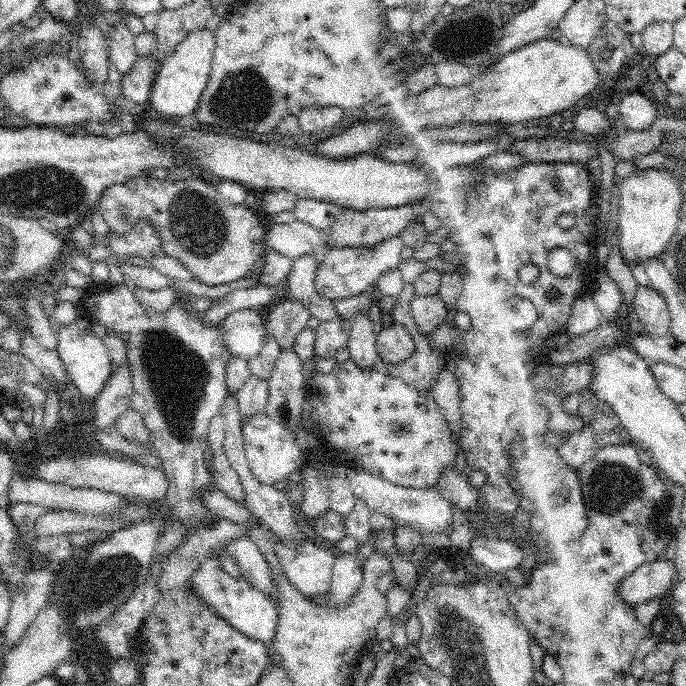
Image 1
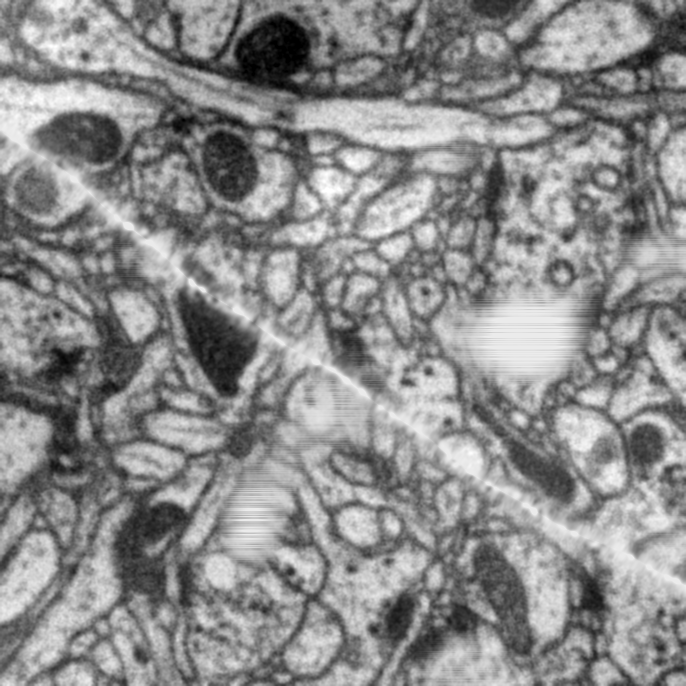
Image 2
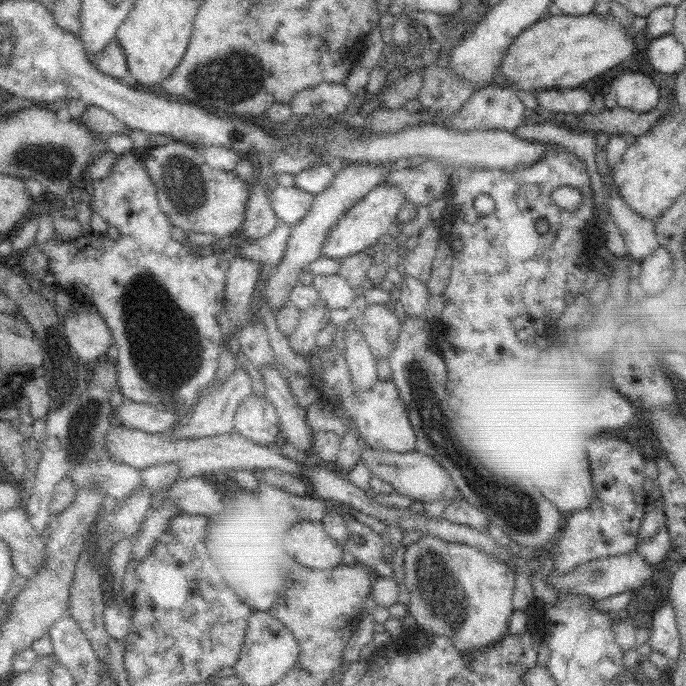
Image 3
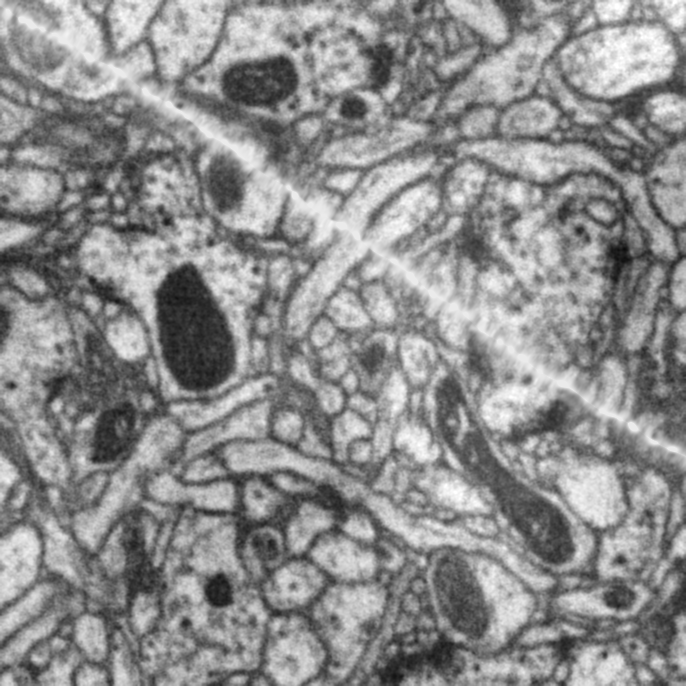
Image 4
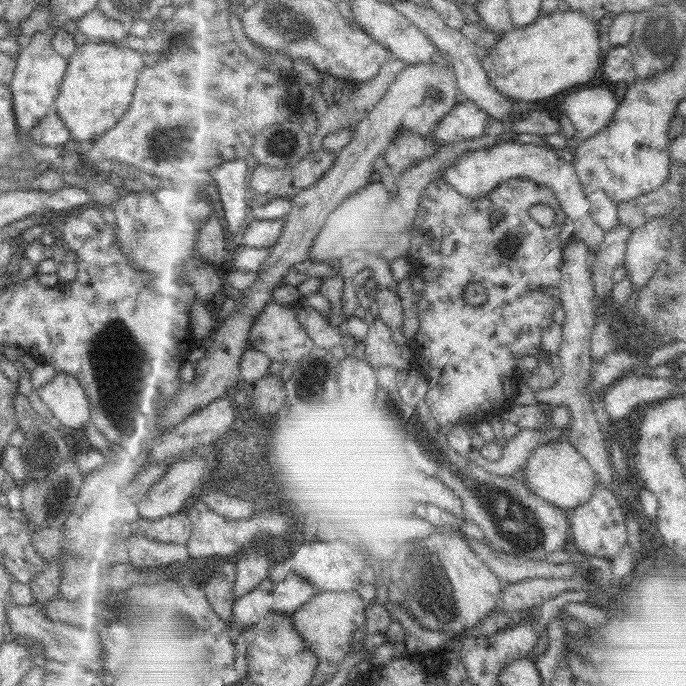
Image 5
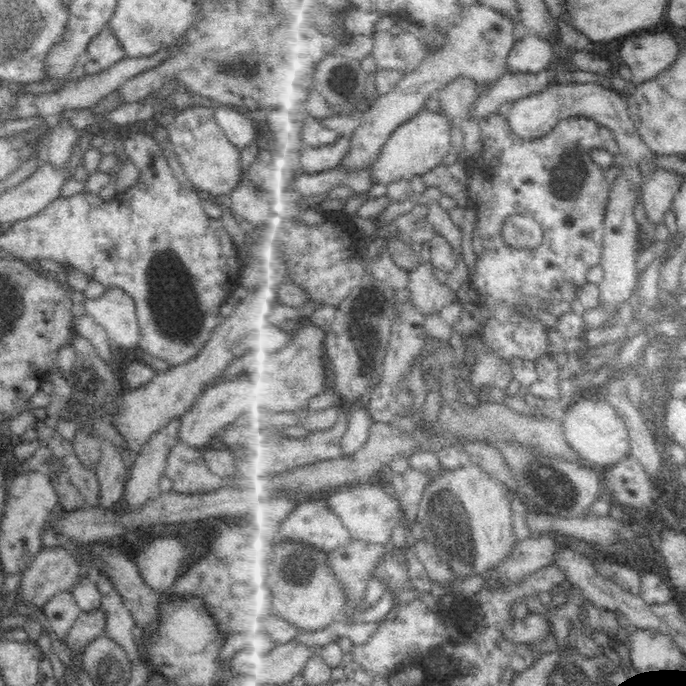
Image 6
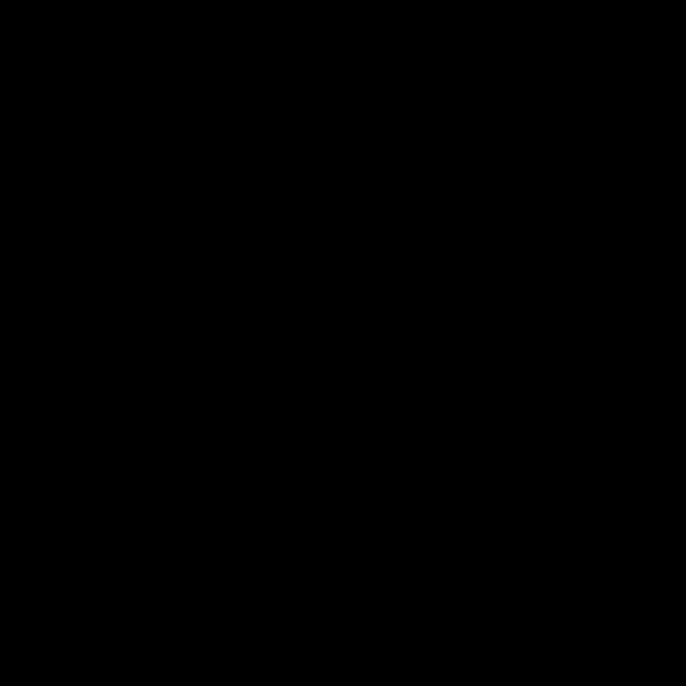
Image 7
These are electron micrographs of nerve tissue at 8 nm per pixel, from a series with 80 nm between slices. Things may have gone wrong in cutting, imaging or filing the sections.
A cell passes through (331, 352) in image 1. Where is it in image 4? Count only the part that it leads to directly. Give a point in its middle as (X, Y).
(332, 364)

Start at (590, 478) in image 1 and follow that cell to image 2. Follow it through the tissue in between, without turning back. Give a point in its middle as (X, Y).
(637, 611)

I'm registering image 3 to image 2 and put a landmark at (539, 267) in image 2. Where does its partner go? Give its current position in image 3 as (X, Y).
(495, 288)

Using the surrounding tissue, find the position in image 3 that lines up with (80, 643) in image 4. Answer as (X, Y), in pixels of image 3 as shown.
(60, 647)

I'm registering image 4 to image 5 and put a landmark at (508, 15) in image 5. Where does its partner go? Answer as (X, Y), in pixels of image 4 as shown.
(597, 12)

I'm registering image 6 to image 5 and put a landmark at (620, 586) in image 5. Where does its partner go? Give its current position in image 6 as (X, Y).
(643, 544)

